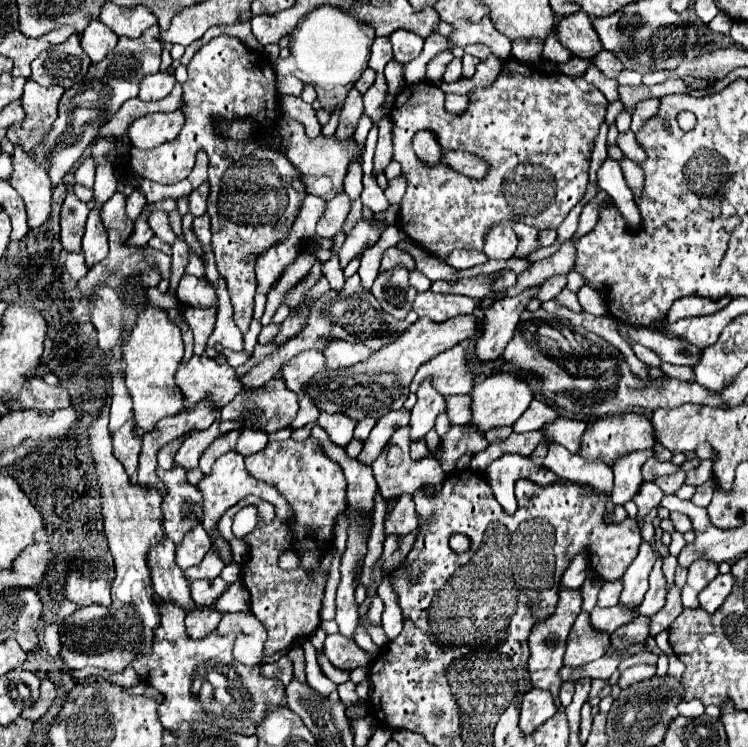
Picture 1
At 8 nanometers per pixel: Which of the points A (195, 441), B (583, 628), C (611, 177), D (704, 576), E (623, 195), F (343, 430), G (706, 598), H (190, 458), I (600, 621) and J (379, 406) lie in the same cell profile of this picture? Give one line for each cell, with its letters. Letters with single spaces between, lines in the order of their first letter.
A H
B
C E
D
F
G
I
J

